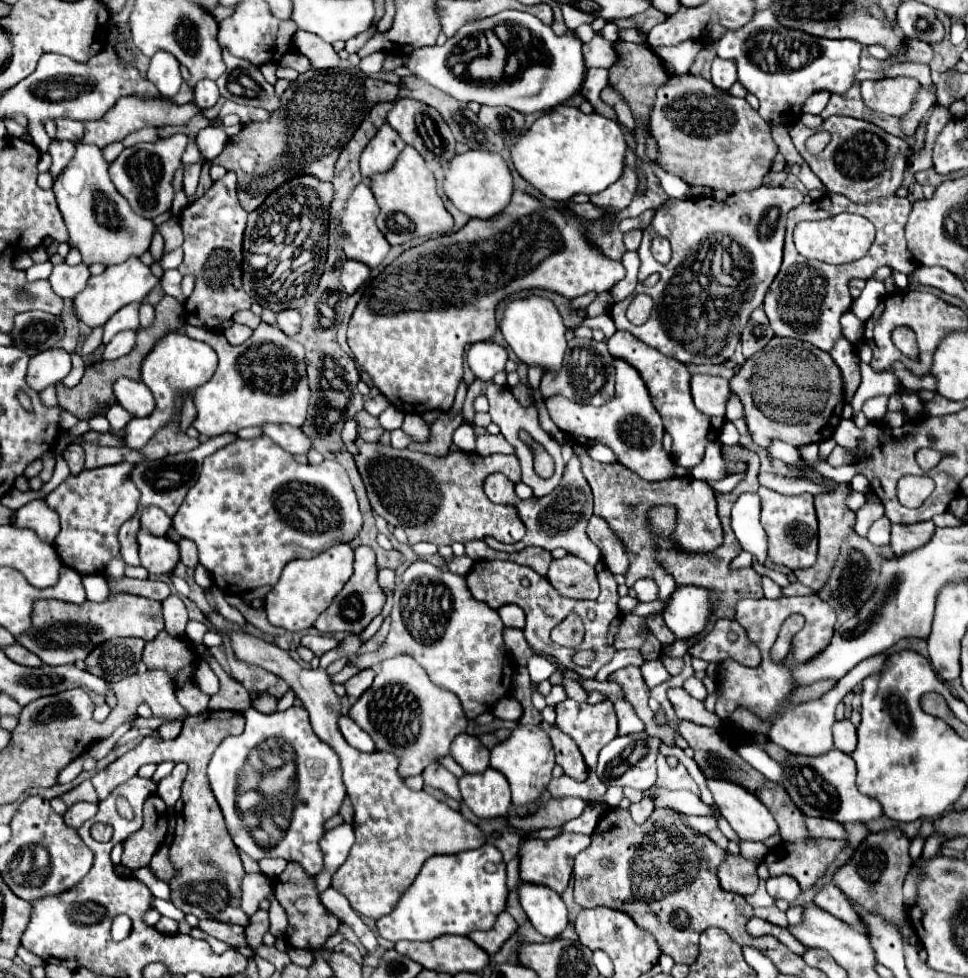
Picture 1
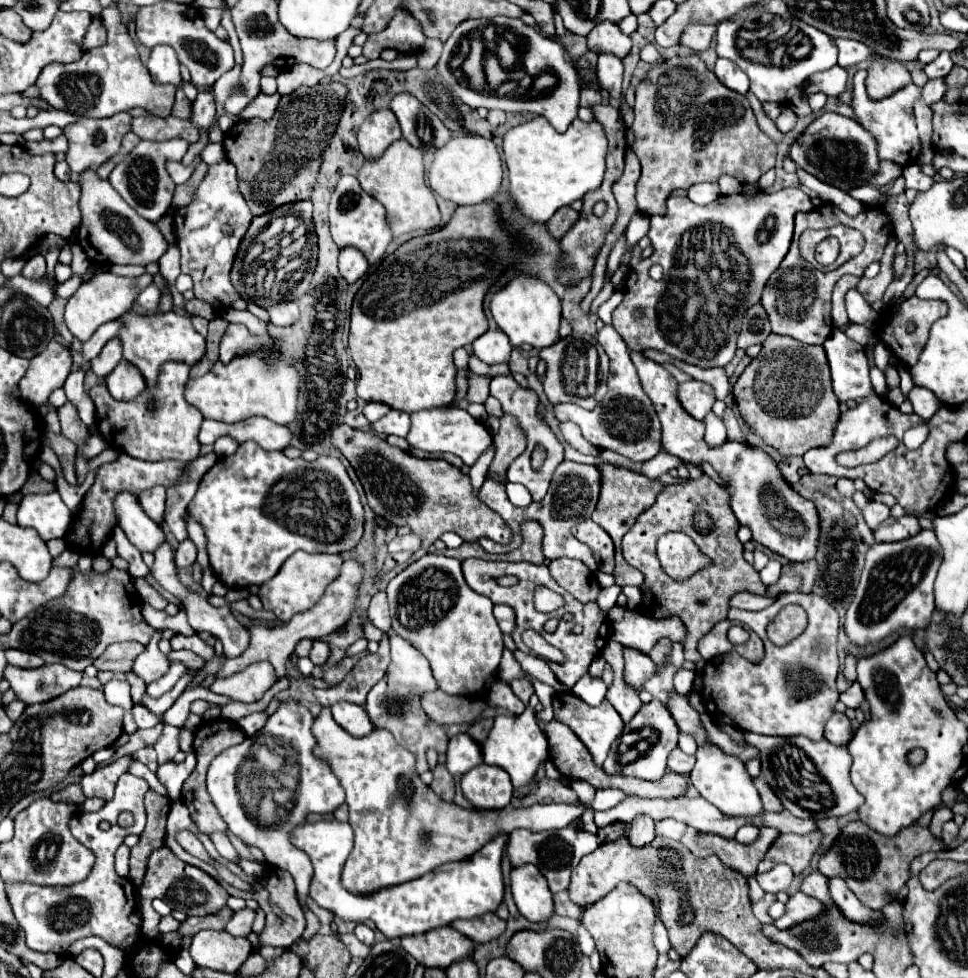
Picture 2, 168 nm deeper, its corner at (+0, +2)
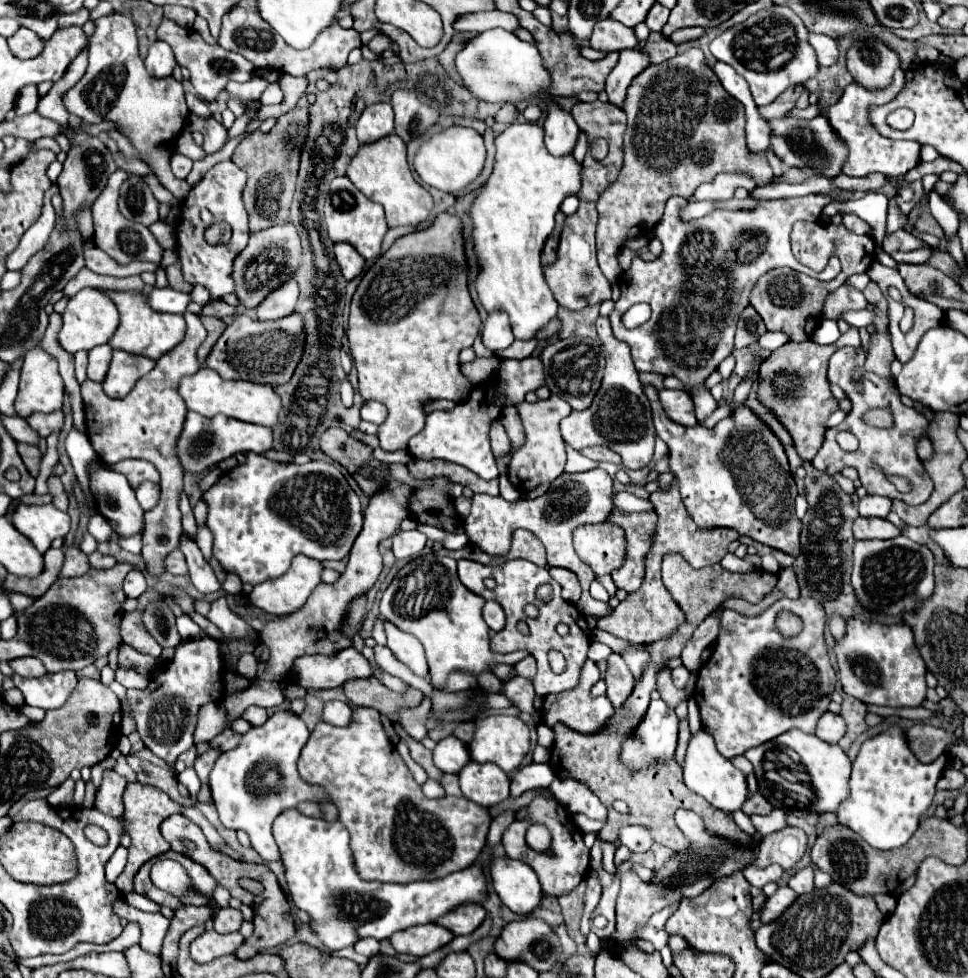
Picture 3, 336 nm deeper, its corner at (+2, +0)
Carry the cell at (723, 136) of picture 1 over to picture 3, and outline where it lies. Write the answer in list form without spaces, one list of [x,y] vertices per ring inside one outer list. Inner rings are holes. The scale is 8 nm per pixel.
[[[692,47],[658,65],[650,65],[638,77],[634,77],[622,109],[628,115],[628,129],[624,135],[624,165],[618,179],[610,185],[610,189],[606,189],[606,193],[602,193],[602,199],[598,199],[600,219],[596,231],[598,265],[612,285],[616,285],[622,275],[616,255],[624,237],[650,235],[654,225],[662,219],[668,197],[680,195],[690,199],[700,183],[712,181],[718,173],[746,173],[758,185],[768,185],[774,177],[766,159],[766,151],[752,153],[746,145],[744,105],[722,89],[718,77],[706,65],[704,53],[698,47]]]

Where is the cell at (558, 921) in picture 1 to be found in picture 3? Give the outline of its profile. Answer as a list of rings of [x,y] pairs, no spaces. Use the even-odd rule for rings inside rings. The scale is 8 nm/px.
[[[502,857],[492,859],[490,871],[494,889],[510,911],[518,915],[530,915],[534,909],[540,907],[544,895],[538,875],[534,873],[534,869],[530,869],[530,865]]]

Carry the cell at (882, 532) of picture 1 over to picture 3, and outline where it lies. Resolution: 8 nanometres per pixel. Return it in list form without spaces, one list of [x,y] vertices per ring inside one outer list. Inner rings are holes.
[[[866,495],[860,499],[860,515],[862,517],[886,517],[890,513],[892,501],[880,495]]]

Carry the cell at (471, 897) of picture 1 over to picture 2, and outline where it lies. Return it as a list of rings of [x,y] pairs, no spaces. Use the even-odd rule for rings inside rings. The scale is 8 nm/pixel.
[[[318,821],[318,823],[302,823],[296,825],[290,833],[290,841],[294,847],[304,851],[314,867],[310,897],[324,909],[328,909],[334,917],[350,923],[372,921],[384,937],[406,937],[418,935],[436,927],[450,925],[456,919],[474,919],[484,913],[496,911],[502,903],[504,881],[500,869],[500,857],[508,835],[500,833],[492,837],[476,855],[458,863],[444,863],[432,873],[426,873],[414,881],[406,881],[402,885],[392,885],[390,889],[378,889],[366,897],[350,893],[342,885],[342,867],[348,859],[348,849],[352,849],[354,833],[348,823],[340,821]]]

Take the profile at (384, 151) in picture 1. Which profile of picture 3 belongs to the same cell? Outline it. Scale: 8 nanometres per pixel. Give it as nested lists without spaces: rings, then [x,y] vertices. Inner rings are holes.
[[[390,103],[368,105],[356,123],[356,133],[358,133],[358,141],[362,145],[380,141],[380,139],[388,137],[390,133],[394,133],[392,105]]]

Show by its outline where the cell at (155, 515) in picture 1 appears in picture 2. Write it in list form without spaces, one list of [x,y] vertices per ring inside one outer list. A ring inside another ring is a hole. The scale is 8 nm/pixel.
[[[164,487],[144,489],[138,495],[138,501],[150,519],[154,519],[156,523],[160,523],[164,519],[164,503],[166,503],[166,489]]]

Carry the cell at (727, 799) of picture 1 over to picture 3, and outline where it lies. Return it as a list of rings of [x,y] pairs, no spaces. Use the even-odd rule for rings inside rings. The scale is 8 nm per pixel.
[[[700,729],[696,735],[692,735],[686,751],[686,763],[684,763],[684,783],[698,795],[702,795],[710,805],[724,813],[734,813],[742,809],[744,801],[748,799],[748,785],[746,775],[736,769],[726,757],[722,757],[714,745],[714,739]]]

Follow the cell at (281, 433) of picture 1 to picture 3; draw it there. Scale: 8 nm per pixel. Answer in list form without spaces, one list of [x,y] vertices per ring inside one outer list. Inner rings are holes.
[[[190,411],[186,415],[184,431],[182,431],[180,439],[178,439],[178,457],[180,457],[186,471],[204,473],[212,465],[216,465],[222,459],[232,457],[236,453],[248,453],[248,451],[266,453],[268,449],[272,449],[272,441],[274,441],[274,437],[272,437],[270,427],[236,421],[236,419],[224,417],[224,415],[216,415],[216,417],[208,419],[208,417],[202,417],[202,415]]]

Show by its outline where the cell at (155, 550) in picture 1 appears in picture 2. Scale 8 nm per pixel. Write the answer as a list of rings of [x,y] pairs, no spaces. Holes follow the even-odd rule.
[[[120,491],[114,499],[114,509],[118,517],[118,527],[140,551],[154,553],[156,547],[160,547],[160,543],[166,539],[162,527],[156,521],[148,519],[148,515],[142,511],[136,495]]]

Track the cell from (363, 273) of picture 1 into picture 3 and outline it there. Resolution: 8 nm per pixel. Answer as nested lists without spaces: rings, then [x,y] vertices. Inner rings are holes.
[[[336,243],[334,245],[334,255],[336,255],[336,261],[338,261],[346,281],[352,281],[354,277],[358,277],[362,273],[364,257],[360,253],[356,253],[356,249],[352,245]]]

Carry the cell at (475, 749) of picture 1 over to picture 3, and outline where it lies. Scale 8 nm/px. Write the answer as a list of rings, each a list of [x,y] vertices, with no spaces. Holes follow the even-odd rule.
[[[450,735],[442,739],[434,749],[434,763],[444,773],[458,773],[470,761],[468,745],[462,743],[458,737]]]

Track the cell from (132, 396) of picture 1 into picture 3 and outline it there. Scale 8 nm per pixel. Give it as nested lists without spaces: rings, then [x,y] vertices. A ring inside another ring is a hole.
[[[114,351],[110,369],[106,373],[106,379],[102,383],[104,393],[110,397],[124,397],[130,393],[130,389],[136,385],[140,377],[144,377],[156,363],[148,357],[130,355],[122,351]]]

